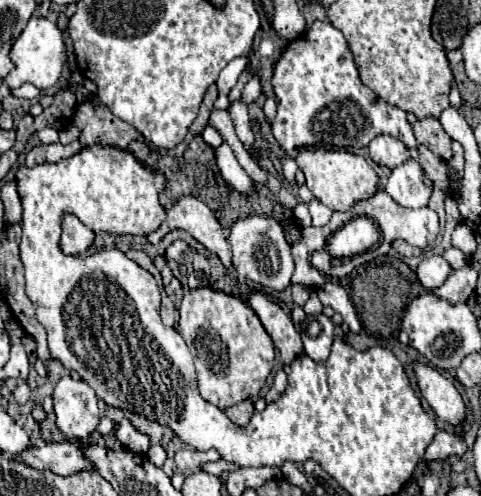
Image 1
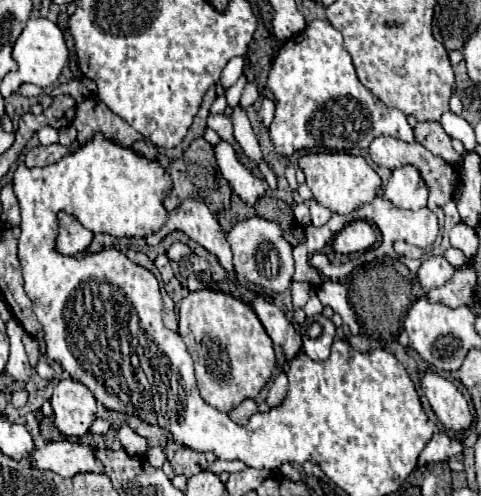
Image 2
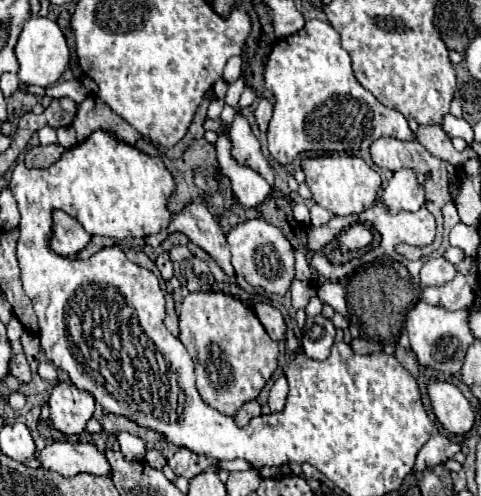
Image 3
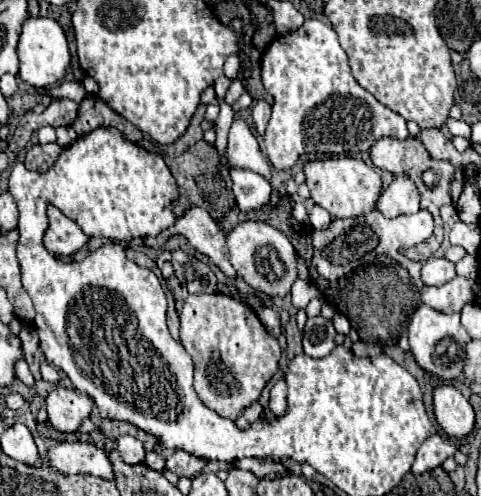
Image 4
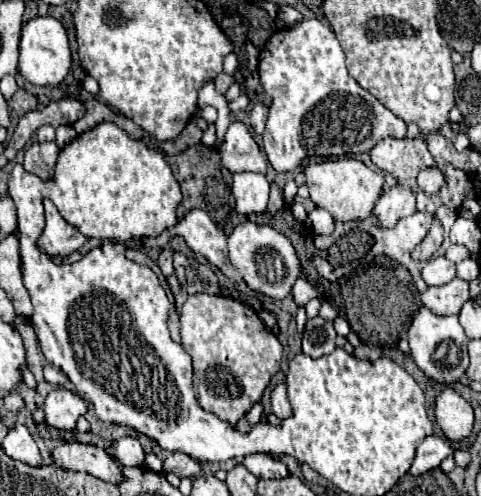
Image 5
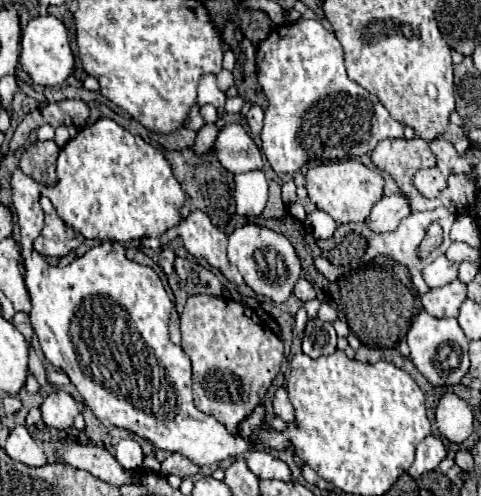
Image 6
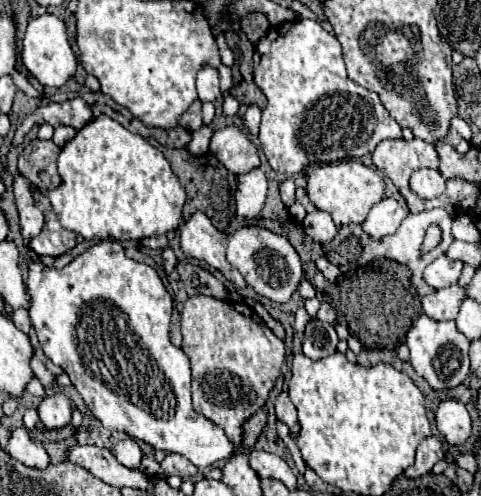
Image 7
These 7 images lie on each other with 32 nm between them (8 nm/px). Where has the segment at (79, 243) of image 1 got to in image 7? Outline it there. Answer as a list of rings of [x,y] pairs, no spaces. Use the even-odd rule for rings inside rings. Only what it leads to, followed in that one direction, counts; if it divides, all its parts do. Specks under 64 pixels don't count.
[[[34,192],[34,202],[45,215],[42,232],[28,242],[28,248],[34,250],[38,256],[60,256],[66,254],[70,248],[76,246],[76,234],[62,228],[49,199],[42,192]]]

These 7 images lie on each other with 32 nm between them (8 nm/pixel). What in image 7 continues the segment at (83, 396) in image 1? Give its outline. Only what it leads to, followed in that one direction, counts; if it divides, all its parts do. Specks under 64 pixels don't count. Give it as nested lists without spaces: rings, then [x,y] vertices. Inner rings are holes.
[[[56,392],[56,394],[50,394],[46,396],[40,404],[38,404],[38,418],[40,422],[52,430],[52,428],[64,428],[66,424],[70,424],[70,416],[72,416],[72,410],[74,404],[62,394],[62,392]]]

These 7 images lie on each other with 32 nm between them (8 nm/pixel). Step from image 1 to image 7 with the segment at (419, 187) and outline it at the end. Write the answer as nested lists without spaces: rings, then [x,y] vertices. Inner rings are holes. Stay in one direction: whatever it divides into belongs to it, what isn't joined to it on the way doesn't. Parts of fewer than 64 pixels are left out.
[[[384,198],[382,202],[378,202],[378,204],[370,210],[366,222],[362,224],[362,230],[364,230],[370,238],[380,240],[380,238],[390,236],[392,232],[396,232],[396,228],[398,228],[400,222],[406,218],[406,214],[408,214],[408,210],[406,210],[402,204],[398,204],[398,202],[392,200],[392,198]]]

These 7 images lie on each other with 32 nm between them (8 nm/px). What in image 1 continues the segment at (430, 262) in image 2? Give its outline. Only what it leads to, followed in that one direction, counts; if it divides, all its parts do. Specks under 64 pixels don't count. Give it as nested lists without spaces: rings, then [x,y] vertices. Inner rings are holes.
[[[430,254],[430,256],[422,258],[422,262],[416,270],[416,276],[418,276],[420,284],[424,286],[424,290],[434,290],[440,284],[444,284],[444,280],[450,276],[450,272],[452,272],[452,266],[442,256]]]

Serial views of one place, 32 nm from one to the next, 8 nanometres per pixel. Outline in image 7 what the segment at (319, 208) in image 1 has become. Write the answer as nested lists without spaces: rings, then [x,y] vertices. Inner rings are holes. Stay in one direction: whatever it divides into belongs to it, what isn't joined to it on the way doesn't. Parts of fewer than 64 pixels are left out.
[[[316,210],[316,212],[312,212],[312,214],[306,214],[302,226],[304,226],[306,234],[308,234],[314,242],[320,242],[320,244],[334,240],[334,236],[336,236],[336,226],[334,226],[330,214],[326,214],[326,212],[322,212],[322,210]]]

